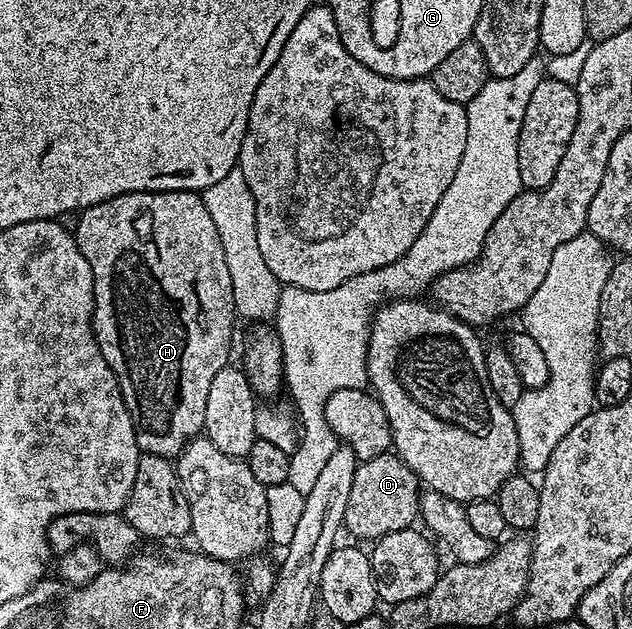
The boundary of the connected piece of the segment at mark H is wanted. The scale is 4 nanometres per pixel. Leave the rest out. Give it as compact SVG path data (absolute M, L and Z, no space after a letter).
M189 189L167 193L125 193L81 210L78 213L74 242L80 247L80 255L88 259L88 267L92 267L94 338L100 347L100 355L104 355L108 367L112 367L112 371L118 377L122 398L134 424L138 448L142 453L151 453L157 457L177 458L185 445L203 432L204 406L208 403L208 390L212 388L212 378L216 376L216 371L225 369L231 360L230 340L234 337L234 321L236 322L232 275L228 275L228 262L224 259L224 247L220 247L220 235L212 224L212 215L208 215L208 207L204 207L201 196Z

